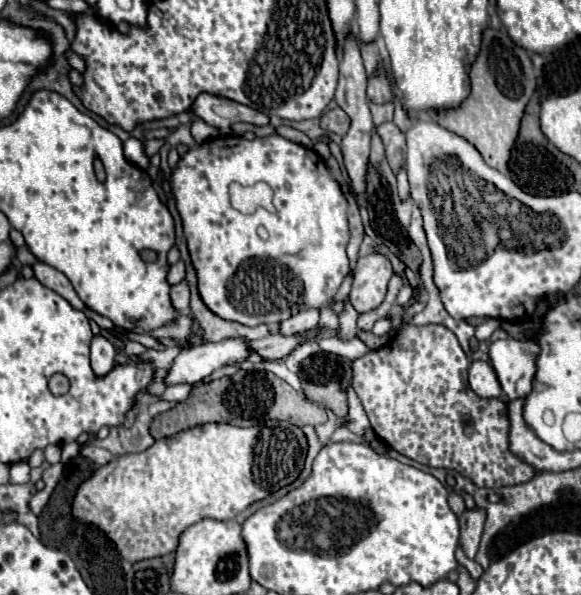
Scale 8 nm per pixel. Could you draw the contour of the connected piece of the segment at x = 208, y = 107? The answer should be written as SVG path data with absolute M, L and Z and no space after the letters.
M200 94L192 106L192 112L206 124L220 128L222 134L230 134L230 124L234 122L248 122L254 126L270 124L266 114L250 106L238 104L234 100L226 100L212 94Z

